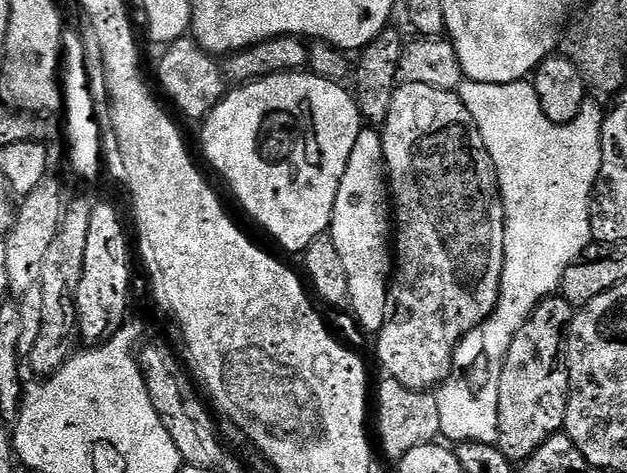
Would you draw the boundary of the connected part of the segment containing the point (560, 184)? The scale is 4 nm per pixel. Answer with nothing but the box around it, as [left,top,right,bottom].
[435,80,605,446]

